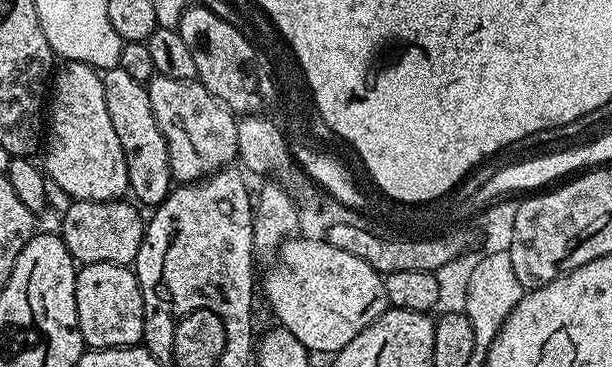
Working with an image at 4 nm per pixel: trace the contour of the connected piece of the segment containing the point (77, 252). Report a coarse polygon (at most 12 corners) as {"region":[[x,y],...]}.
{"region":[[132,202],[68,204],[59,234],[78,264],[136,260]]}

